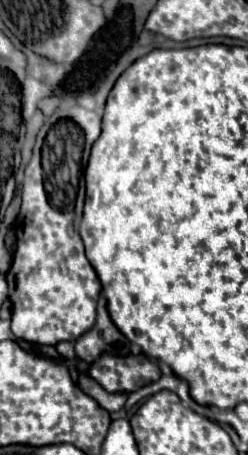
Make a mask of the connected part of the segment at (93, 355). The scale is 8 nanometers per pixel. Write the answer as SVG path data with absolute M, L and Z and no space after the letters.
M100 298L100 302L98 302L96 324L76 340L74 348L76 348L78 360L88 362L88 364L98 360L102 354L126 356L130 352L126 336L114 326L114 322L108 316L104 298Z

